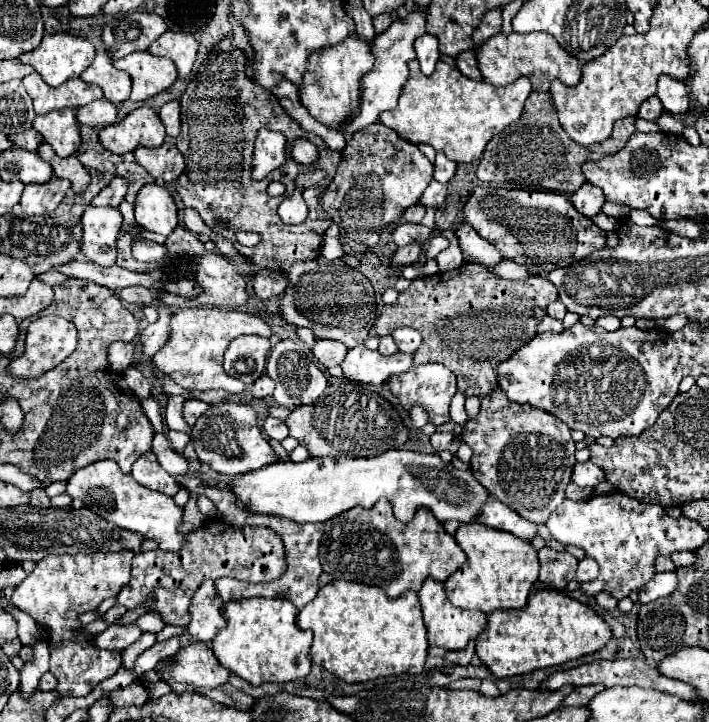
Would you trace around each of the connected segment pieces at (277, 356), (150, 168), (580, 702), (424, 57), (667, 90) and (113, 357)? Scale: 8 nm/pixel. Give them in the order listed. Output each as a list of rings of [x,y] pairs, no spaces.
[[[279,340],[269,352],[267,374],[277,384],[275,392],[273,392],[275,402],[285,408],[313,404],[327,388],[327,376],[325,376],[323,368],[313,360],[313,354],[303,340]]]
[[[165,142],[159,148],[139,146],[133,154],[135,154],[135,160],[153,176],[153,180],[159,180],[159,182],[173,182],[185,170],[183,156],[171,142]]]
[[[581,686],[581,688],[575,688],[563,700],[563,706],[587,706],[589,704],[589,698],[593,698],[593,694],[597,694],[601,690],[603,690],[601,686]]]
[[[423,34],[421,38],[415,40],[415,52],[417,52],[417,60],[421,64],[421,72],[425,76],[431,76],[435,70],[435,64],[439,60],[439,44],[437,38],[431,34]]]
[[[669,76],[659,78],[659,90],[657,90],[659,100],[663,102],[663,108],[669,114],[685,114],[689,110],[689,88],[681,80],[673,80]]]
[[[113,342],[109,346],[109,366],[113,366],[113,370],[117,372],[127,370],[133,362],[135,350],[137,350],[135,342]]]

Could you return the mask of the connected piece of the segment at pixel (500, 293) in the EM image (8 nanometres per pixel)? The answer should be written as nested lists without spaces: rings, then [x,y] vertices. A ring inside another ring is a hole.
[[[463,264],[457,270],[437,272],[427,278],[417,278],[411,286],[399,294],[395,304],[379,304],[375,318],[377,336],[391,334],[401,324],[407,324],[421,332],[423,344],[417,348],[415,364],[423,362],[439,362],[447,366],[457,376],[457,388],[465,396],[483,398],[497,386],[497,370],[495,366],[507,360],[513,352],[525,346],[535,334],[541,316],[549,302],[557,300],[557,288],[545,276],[529,276],[525,280],[503,280],[499,276],[489,274],[483,266]]]

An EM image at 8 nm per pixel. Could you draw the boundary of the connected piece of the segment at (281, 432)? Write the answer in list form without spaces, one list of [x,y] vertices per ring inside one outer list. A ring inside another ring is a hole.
[[[267,416],[265,424],[263,424],[263,430],[271,440],[283,440],[283,438],[289,436],[287,424],[283,420],[279,420],[279,418],[273,418],[273,416]]]

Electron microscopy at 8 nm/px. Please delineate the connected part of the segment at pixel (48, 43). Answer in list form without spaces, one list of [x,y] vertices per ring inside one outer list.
[[[45,34],[41,44],[23,54],[19,60],[33,66],[49,86],[61,86],[69,78],[77,78],[91,66],[95,48],[89,40],[71,34]]]

